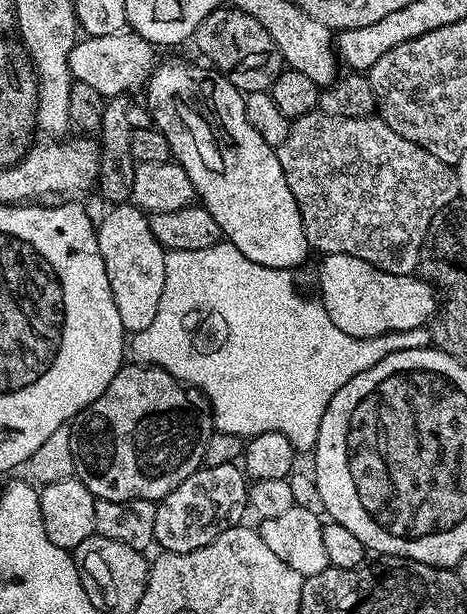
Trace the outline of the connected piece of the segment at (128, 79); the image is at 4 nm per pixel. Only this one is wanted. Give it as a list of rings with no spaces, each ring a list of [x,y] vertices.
[[[133,30],[117,31],[111,35],[91,35],[79,38],[68,57],[70,78],[73,82],[92,85],[96,93],[113,97],[126,95],[130,91],[141,92],[154,74],[160,55],[155,44],[134,34]]]

